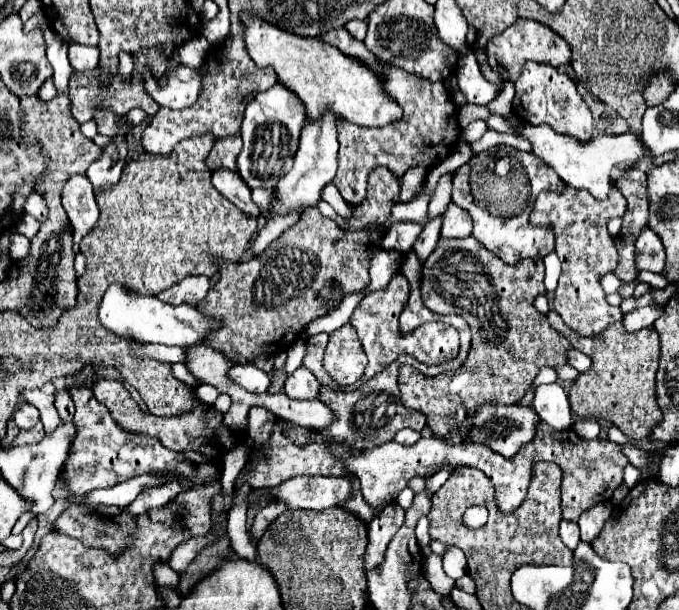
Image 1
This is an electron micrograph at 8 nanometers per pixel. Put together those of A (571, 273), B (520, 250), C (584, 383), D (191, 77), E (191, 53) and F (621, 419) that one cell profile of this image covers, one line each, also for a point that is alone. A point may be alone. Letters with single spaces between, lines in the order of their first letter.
A
B
C F
D
E

